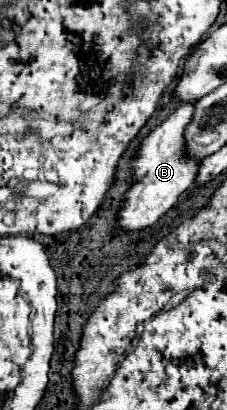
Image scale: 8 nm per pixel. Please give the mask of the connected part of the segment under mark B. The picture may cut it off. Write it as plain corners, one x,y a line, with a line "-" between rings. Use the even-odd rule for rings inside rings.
196,101
182,103
162,125
158,125
144,139
144,143
138,151
138,157
132,163
134,185
126,193
126,201
122,205
122,211
118,213
118,225
122,229
136,231
136,229
154,225
172,205
176,205
178,197
192,187
202,161
188,155
184,131
194,117
194,109
196,109

